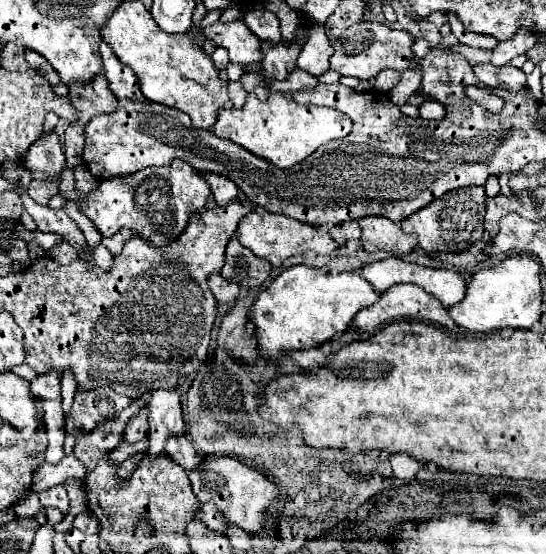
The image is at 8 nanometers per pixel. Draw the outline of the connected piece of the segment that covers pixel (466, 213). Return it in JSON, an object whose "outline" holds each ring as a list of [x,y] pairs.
{"outline":[[[463,187],[445,193],[441,199],[429,203],[421,211],[415,211],[407,219],[403,219],[401,229],[405,233],[415,233],[419,237],[419,247],[425,253],[461,253],[483,237],[483,215],[485,215],[485,189]]]}

